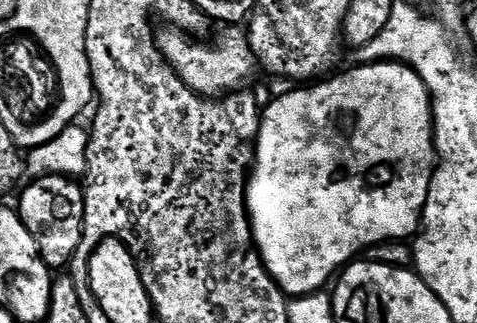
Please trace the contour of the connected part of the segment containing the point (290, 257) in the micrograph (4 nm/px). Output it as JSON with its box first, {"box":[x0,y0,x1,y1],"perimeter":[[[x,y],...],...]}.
{"box":[247,60,437,296],"perimeter":[[[384,60],[381,62],[367,62],[362,65],[363,66],[355,66],[352,70],[345,71],[344,74],[336,73],[334,76],[328,77],[326,80],[316,81],[314,84],[308,85],[306,88],[295,88],[299,90],[291,90],[288,94],[283,94],[280,98],[273,99],[268,106],[266,103],[261,110],[261,117],[259,119],[259,138],[255,142],[255,165],[249,175],[249,181],[247,183],[247,213],[251,216],[251,231],[255,234],[255,247],[258,248],[259,254],[263,258],[265,268],[271,273],[273,280],[281,287],[283,293],[288,296],[320,293],[320,291],[326,287],[323,285],[338,272],[339,266],[345,265],[346,262],[353,261],[362,250],[368,249],[367,251],[370,251],[376,246],[383,245],[384,242],[398,242],[400,240],[407,240],[407,237],[410,239],[412,236],[418,235],[421,229],[423,209],[427,203],[429,188],[431,187],[431,177],[435,174],[435,163],[437,161],[435,152],[435,116],[432,113],[431,93],[427,91],[427,85],[421,80],[421,76],[417,71],[411,66],[405,65],[404,62]]]}

